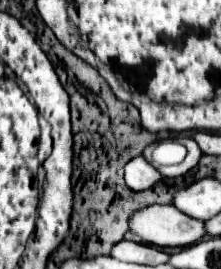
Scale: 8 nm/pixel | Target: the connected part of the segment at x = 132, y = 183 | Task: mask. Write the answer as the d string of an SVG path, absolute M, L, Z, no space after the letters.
M136 157L126 165L126 185L132 191L144 191L160 183L164 177L160 177L160 171L156 171L154 165L150 165L144 157Z

